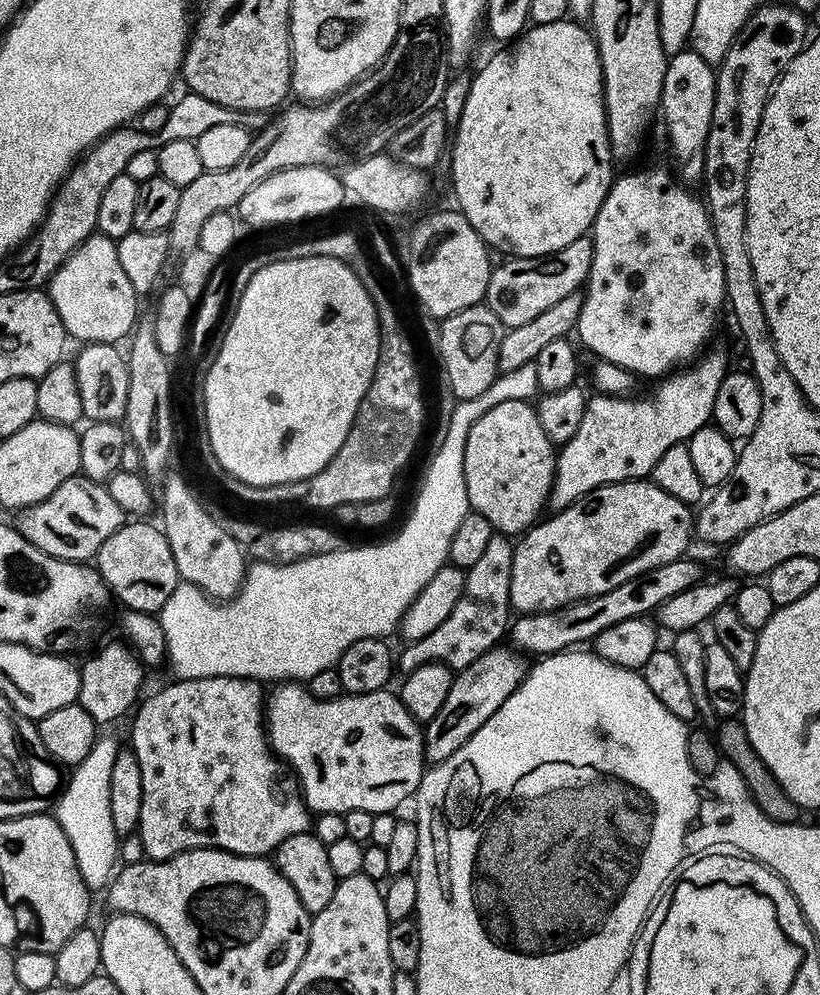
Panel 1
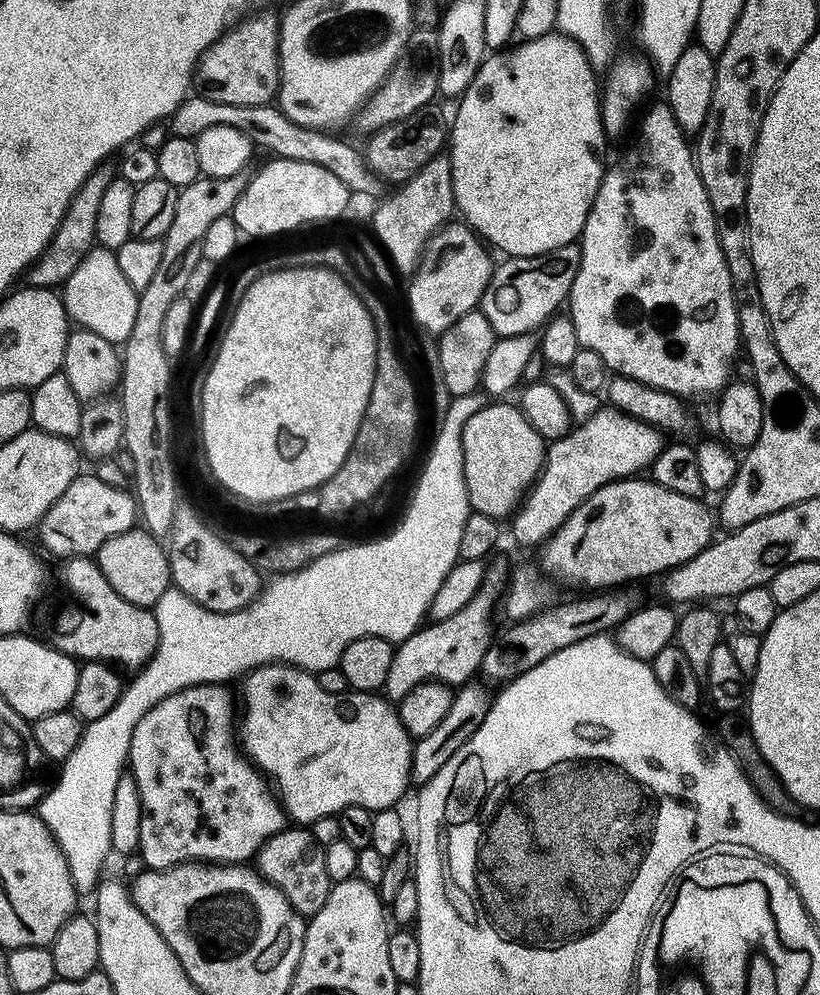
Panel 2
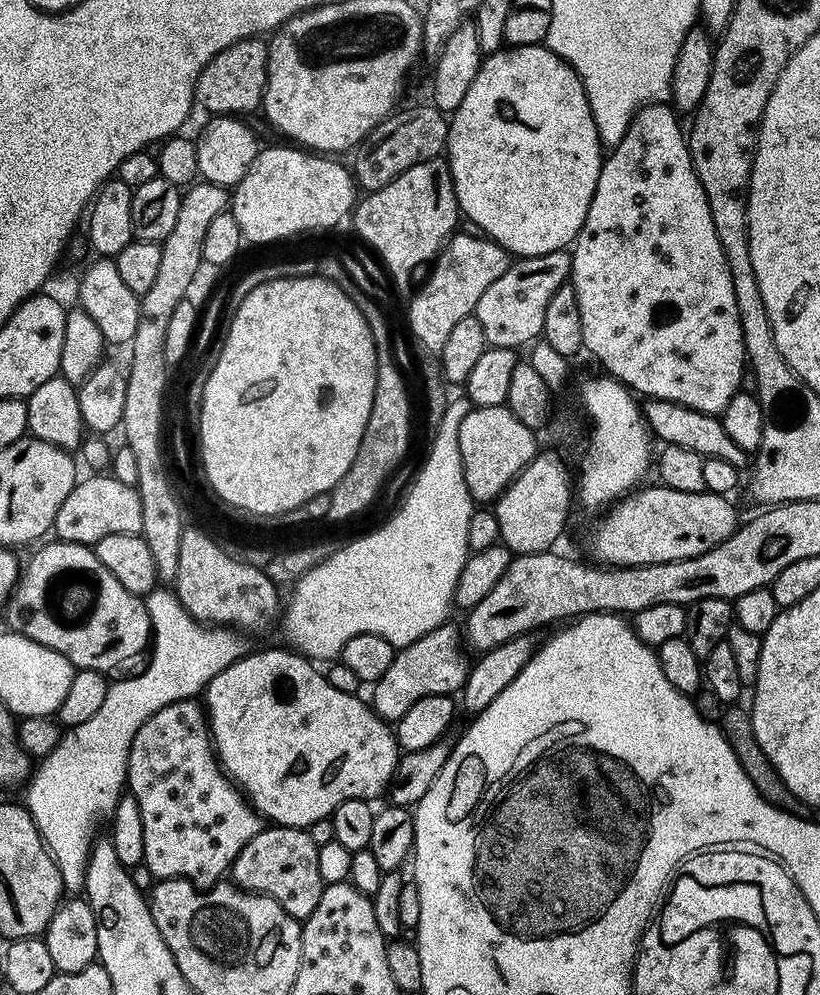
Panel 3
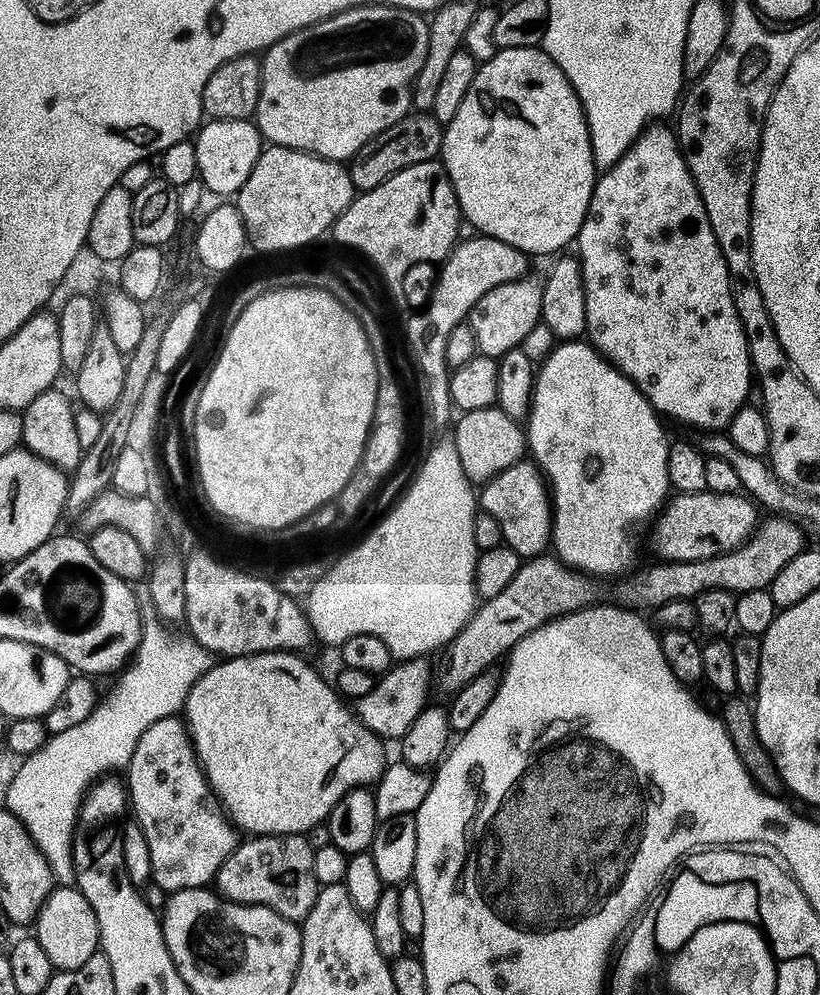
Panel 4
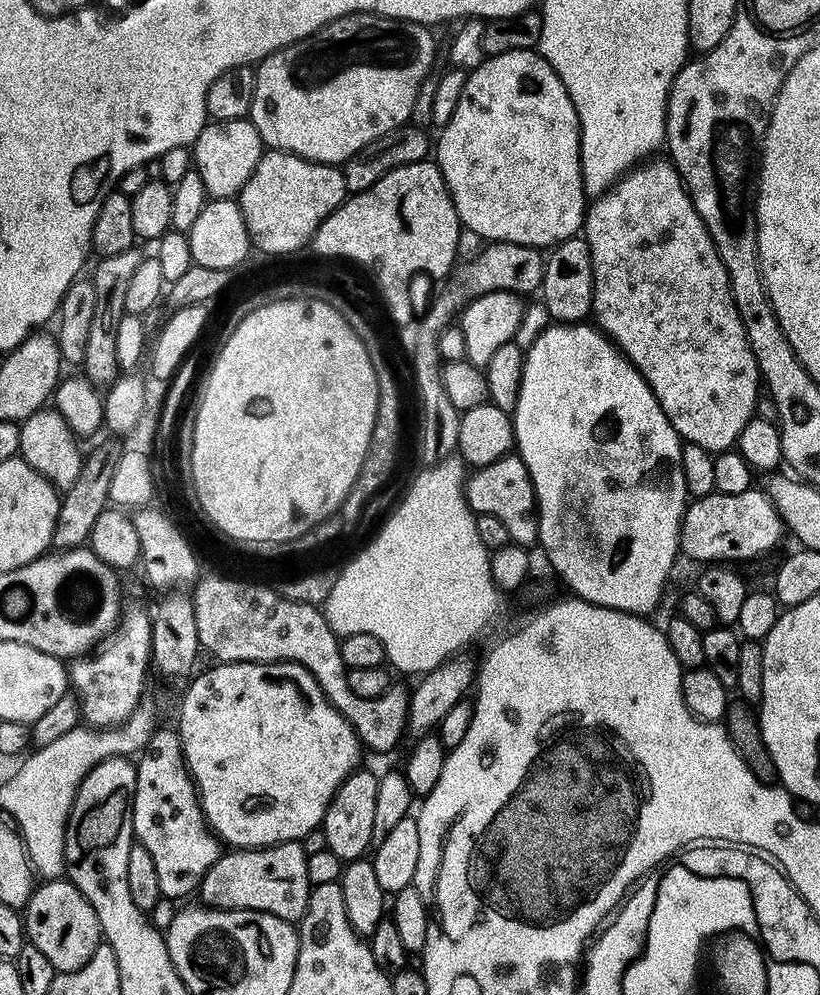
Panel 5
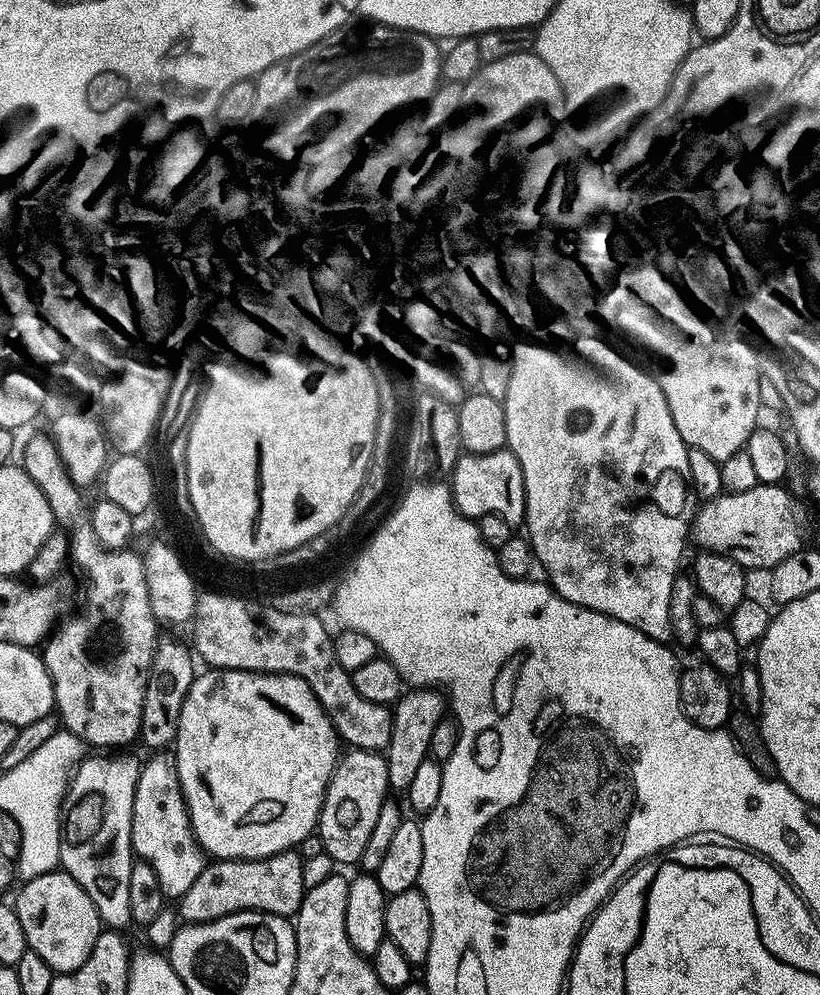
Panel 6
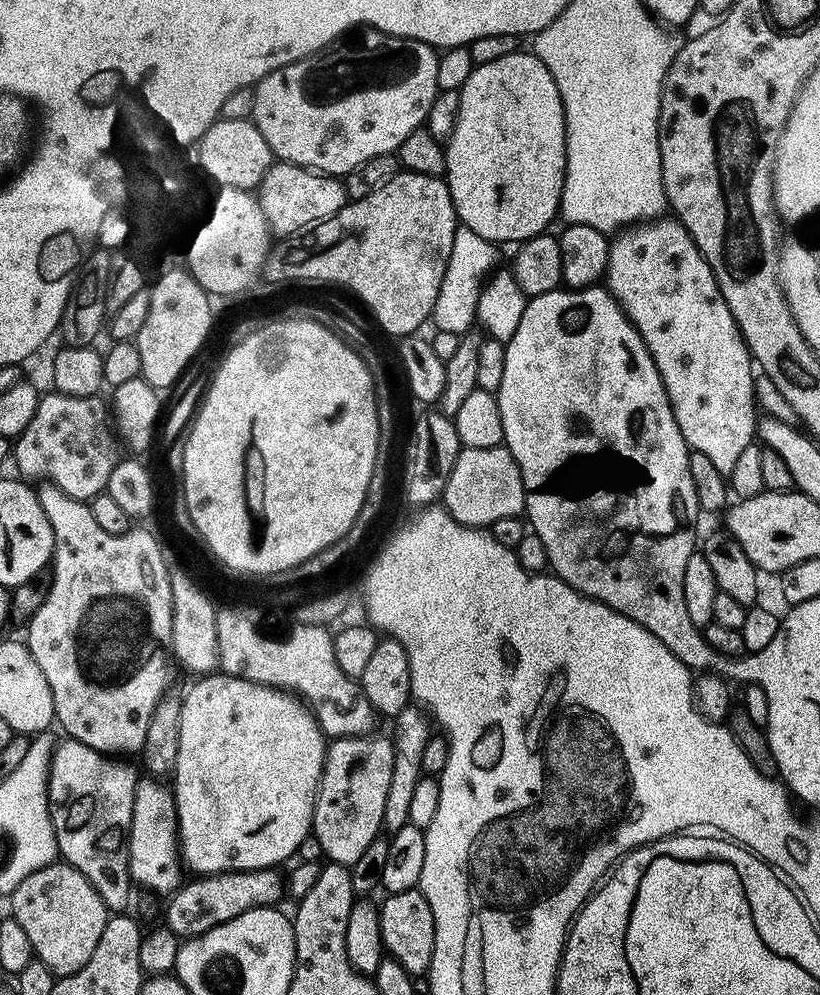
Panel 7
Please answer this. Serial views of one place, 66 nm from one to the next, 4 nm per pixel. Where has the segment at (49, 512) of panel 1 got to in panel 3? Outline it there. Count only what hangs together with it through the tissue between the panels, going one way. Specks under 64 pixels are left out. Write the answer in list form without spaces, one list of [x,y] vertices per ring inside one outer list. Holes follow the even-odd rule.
[[[88,474],[88,477],[81,479],[66,494],[66,502],[58,506],[58,514],[52,523],[54,536],[57,540],[74,542],[75,544],[87,544],[95,546],[106,534],[137,534],[142,526],[142,502],[140,493],[133,485],[126,482],[118,482],[118,478],[111,474]]]

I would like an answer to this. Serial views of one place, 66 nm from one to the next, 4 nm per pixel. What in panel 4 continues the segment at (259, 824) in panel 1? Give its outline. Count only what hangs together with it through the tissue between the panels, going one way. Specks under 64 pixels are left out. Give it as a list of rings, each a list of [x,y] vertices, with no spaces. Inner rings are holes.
[[[179,715],[154,722],[154,726],[150,726],[150,730],[138,738],[126,769],[126,796],[130,801],[131,815],[132,812],[136,815],[133,816],[135,823],[140,825],[142,834],[146,834],[146,843],[150,846],[151,883],[166,894],[191,888],[208,888],[215,881],[222,862],[226,862],[226,858],[230,858],[236,849],[238,829],[228,819],[219,800],[212,795],[208,779],[192,748],[188,725]]]

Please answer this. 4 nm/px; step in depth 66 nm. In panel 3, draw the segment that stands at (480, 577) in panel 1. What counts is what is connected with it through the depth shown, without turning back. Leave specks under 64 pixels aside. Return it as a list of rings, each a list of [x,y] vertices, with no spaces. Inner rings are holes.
[[[445,622],[439,628],[430,630],[418,642],[414,642],[410,648],[397,651],[394,662],[390,662],[390,670],[386,677],[388,684],[388,700],[371,701],[372,709],[383,720],[395,722],[418,702],[418,698],[427,696],[452,696],[463,689],[470,660],[464,657],[465,649],[462,647],[462,632]]]

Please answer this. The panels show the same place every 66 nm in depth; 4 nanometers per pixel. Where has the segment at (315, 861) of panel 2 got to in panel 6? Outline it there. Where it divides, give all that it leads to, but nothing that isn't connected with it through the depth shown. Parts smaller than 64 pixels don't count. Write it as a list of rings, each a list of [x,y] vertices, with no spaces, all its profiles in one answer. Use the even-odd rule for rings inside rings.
[[[289,850],[261,860],[217,860],[205,863],[194,886],[179,897],[178,916],[190,924],[205,924],[235,912],[269,912],[285,918],[295,917],[305,894],[304,861],[299,851]]]

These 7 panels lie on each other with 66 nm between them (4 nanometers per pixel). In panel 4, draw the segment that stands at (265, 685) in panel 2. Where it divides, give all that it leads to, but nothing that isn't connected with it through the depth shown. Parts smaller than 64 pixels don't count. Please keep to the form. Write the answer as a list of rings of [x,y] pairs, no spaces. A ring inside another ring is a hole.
[[[281,650],[279,652],[259,652],[253,656],[233,656],[231,658],[221,659],[219,662],[213,663],[212,667],[209,668],[206,674],[202,674],[198,678],[198,682],[194,682],[194,686],[190,690],[188,700],[184,703],[182,709],[183,715],[186,717],[186,723],[188,725],[188,734],[192,738],[192,748],[196,751],[196,758],[200,761],[200,767],[204,770],[204,776],[208,779],[208,786],[213,796],[216,797],[220,802],[221,808],[224,809],[229,820],[236,825],[237,829],[241,833],[251,834],[252,836],[281,836],[282,834],[294,834],[299,832],[306,834],[316,824],[323,824],[327,821],[328,816],[332,813],[332,808],[351,788],[359,788],[361,786],[372,786],[375,785],[376,781],[380,779],[380,775],[383,774],[386,767],[386,759],[384,760],[384,748],[386,748],[385,741],[381,740],[380,737],[375,736],[368,727],[366,727],[362,721],[358,719],[355,711],[342,699],[335,687],[319,671],[315,671],[303,660],[303,655],[297,654],[292,650]]]

